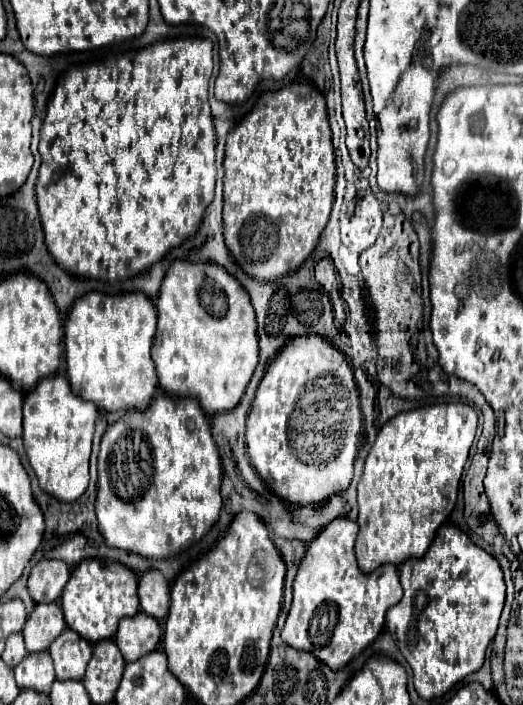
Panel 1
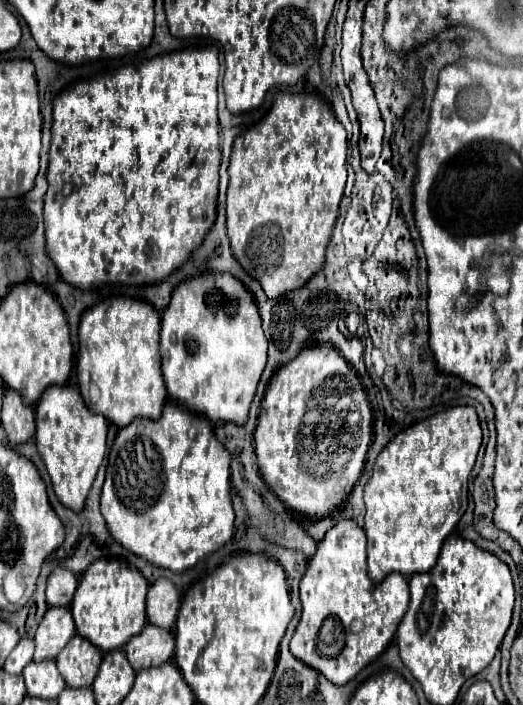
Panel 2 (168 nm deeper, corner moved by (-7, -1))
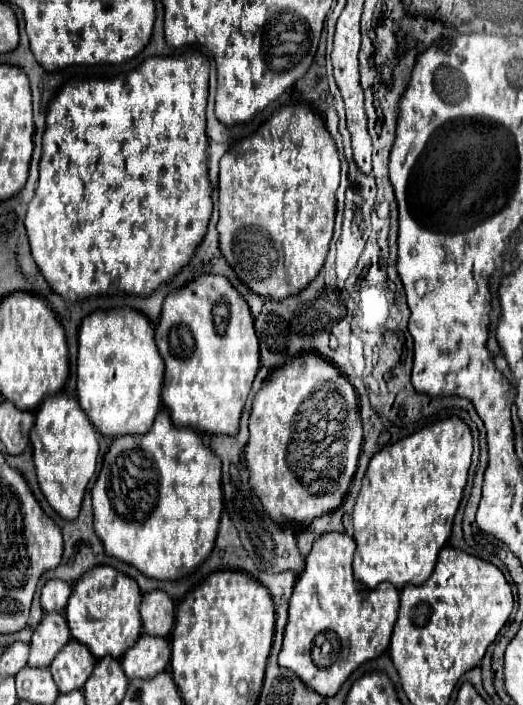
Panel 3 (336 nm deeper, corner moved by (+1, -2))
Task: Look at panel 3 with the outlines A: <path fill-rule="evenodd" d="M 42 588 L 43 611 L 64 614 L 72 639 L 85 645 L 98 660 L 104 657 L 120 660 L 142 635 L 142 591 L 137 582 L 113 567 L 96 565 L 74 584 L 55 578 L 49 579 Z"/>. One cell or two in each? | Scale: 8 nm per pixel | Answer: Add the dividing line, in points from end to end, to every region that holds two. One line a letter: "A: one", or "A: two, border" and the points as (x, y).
A: two, border (72, 584), (68, 599), (64, 613)

